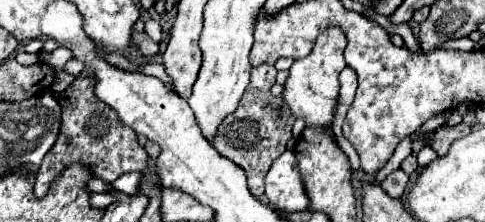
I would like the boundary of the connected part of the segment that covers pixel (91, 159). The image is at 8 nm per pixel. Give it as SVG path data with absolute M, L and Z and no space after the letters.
M84 71L78 75L78 79L58 95L58 101L62 105L62 125L60 125L60 137L56 139L56 145L48 151L48 157L44 157L42 169L36 173L36 197L44 197L50 183L56 179L56 175L62 173L64 167L70 163L84 163L92 169L94 177L104 179L106 183L114 183L120 175L142 171L148 165L148 153L138 143L136 132L124 125L117 117L116 111L104 105L94 95L96 77L92 77L92 71Z

